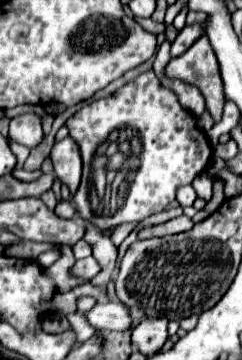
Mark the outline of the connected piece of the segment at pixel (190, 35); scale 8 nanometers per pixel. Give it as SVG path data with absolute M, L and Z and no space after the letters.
M194 23L194 25L186 25L178 35L176 39L172 41L172 49L170 49L170 57L180 57L198 37L202 35L202 27L200 23Z

